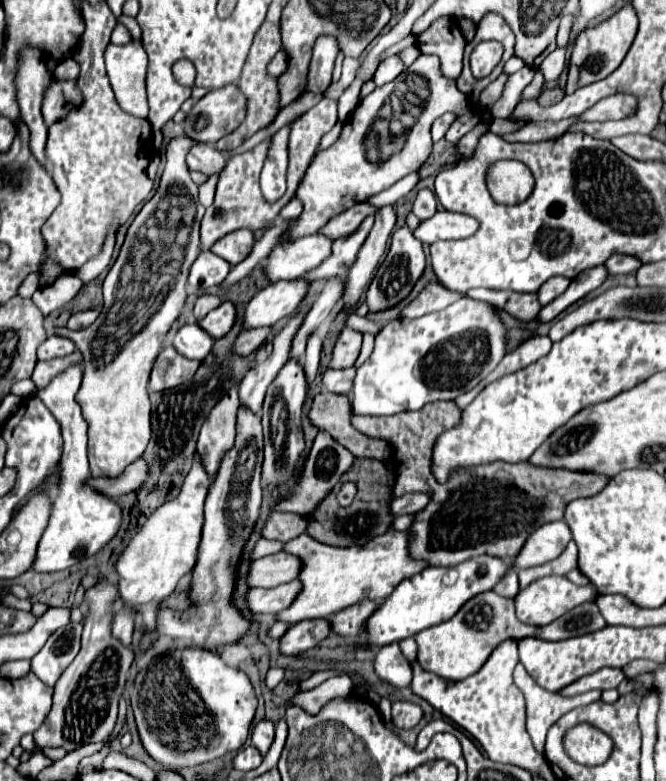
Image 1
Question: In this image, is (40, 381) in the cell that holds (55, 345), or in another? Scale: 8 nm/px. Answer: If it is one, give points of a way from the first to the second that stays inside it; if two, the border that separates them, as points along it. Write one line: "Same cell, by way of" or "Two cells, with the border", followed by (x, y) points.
Two cells, with the border (38, 360), (48, 361), (49, 359), (66, 357), (67, 355), (71, 355), (71, 353), (74, 353), (76, 350)

